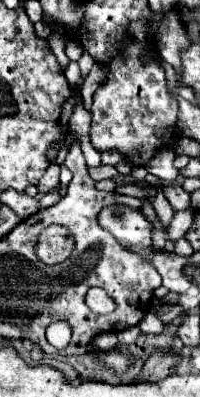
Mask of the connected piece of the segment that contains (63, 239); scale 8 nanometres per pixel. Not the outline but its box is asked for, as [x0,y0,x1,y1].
[36,226,74,266]

